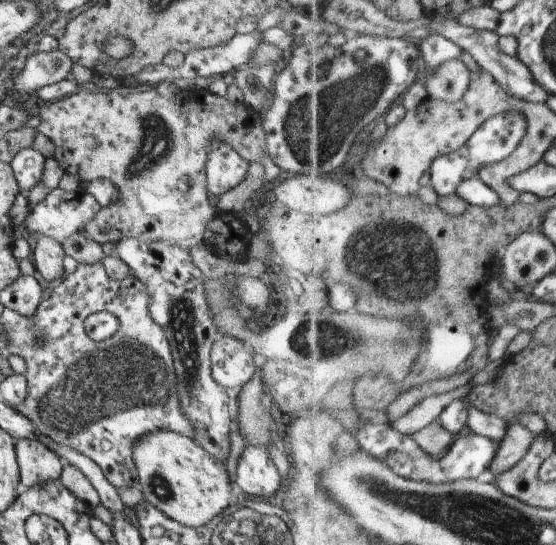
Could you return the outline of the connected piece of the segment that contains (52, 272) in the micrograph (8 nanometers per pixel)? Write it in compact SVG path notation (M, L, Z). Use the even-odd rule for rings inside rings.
M39 236L32 243L31 261L40 272L43 282L54 282L65 279L62 259L65 256L63 246L57 240L47 236Z

